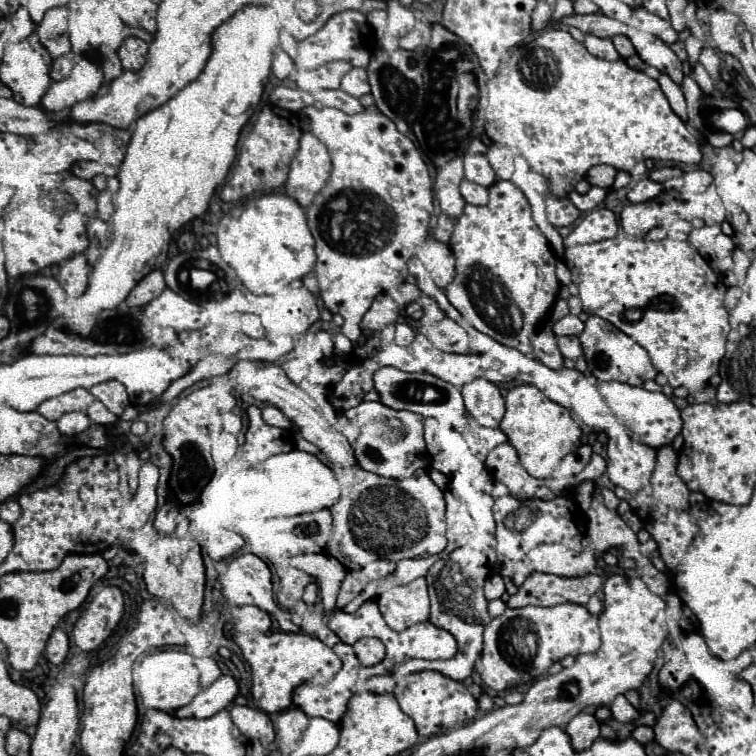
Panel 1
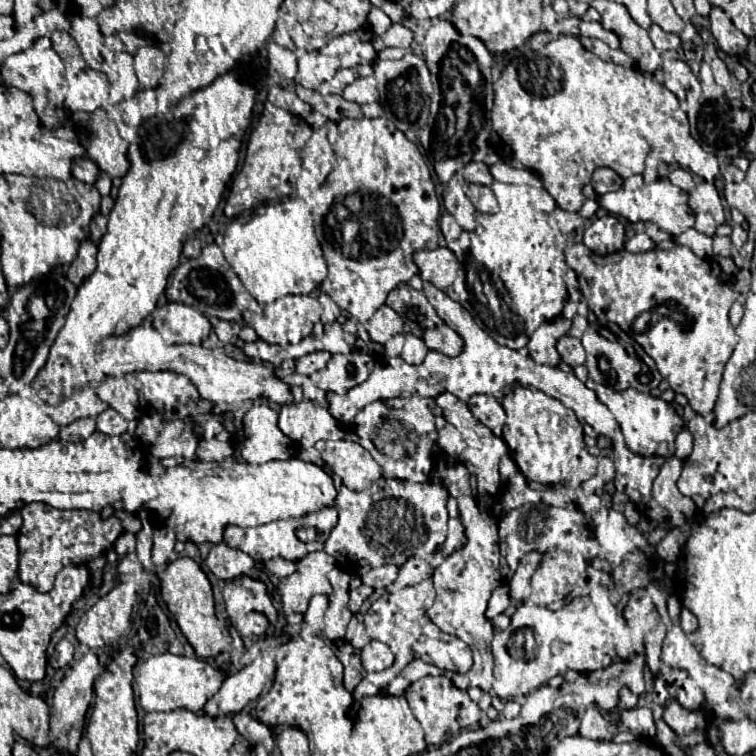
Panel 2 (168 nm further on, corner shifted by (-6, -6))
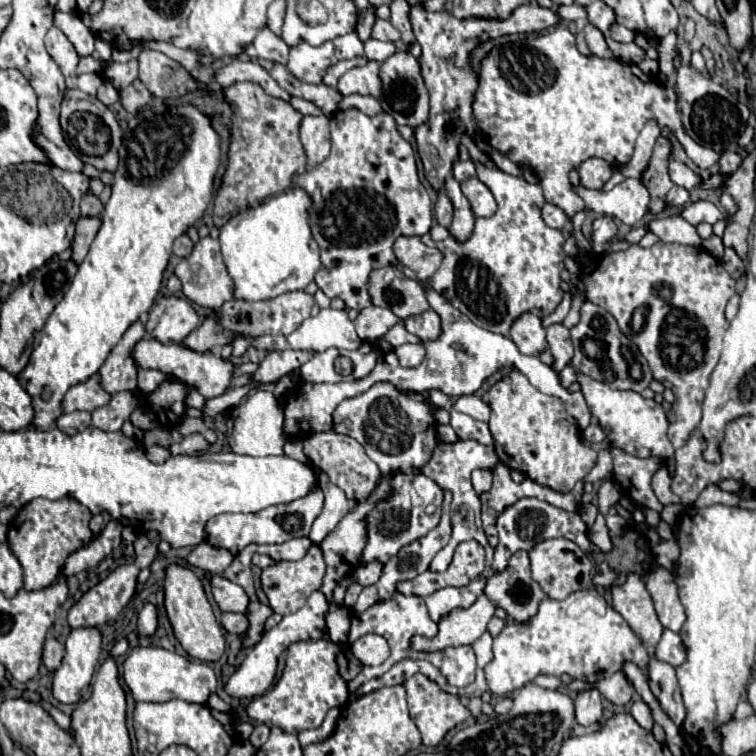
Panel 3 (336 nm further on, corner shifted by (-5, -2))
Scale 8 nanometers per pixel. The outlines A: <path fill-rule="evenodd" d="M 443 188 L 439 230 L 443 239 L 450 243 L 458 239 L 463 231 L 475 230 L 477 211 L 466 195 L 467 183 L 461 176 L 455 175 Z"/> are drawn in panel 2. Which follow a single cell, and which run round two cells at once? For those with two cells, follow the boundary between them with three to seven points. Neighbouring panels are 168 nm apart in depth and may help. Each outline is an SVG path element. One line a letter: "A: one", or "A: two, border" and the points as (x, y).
A: two, border (442, 211), (446, 211), (463, 230)

